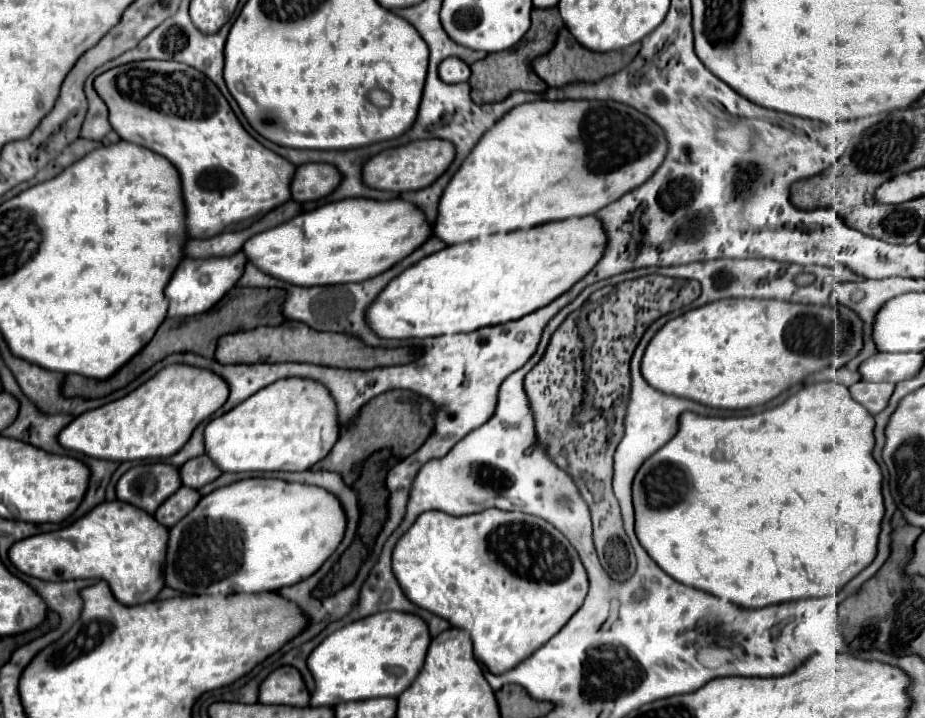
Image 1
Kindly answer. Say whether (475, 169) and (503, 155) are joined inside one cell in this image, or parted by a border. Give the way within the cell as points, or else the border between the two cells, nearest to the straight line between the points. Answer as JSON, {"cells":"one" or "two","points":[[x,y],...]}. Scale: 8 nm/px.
{"cells":"one","points":[[478,155]]}

